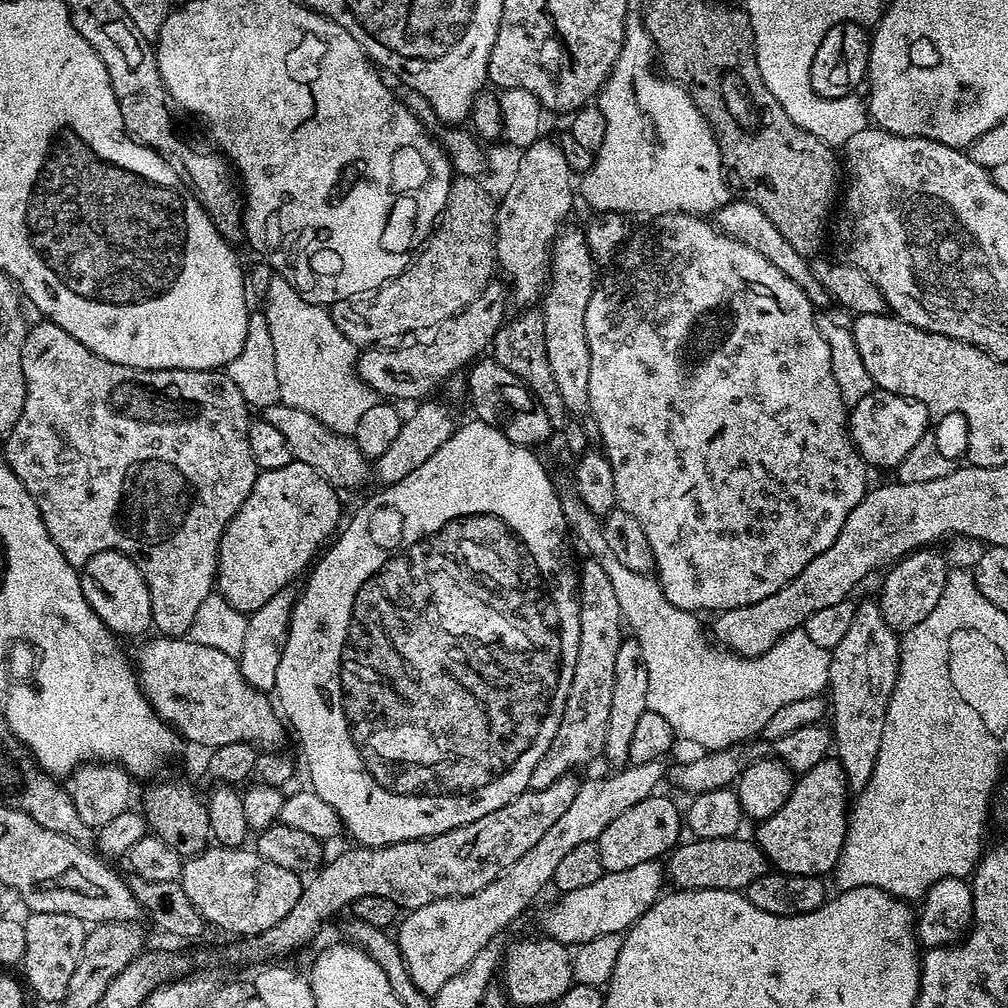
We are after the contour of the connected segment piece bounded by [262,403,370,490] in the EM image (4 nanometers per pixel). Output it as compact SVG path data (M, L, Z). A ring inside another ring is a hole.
M279 403L274 406L266 406L262 409L262 418L270 422L290 442L292 447L292 459L301 460L306 466L310 466L320 476L325 476L329 484L337 490L343 488L356 488L364 479L370 476L370 460L362 454L362 450L356 444L352 436L343 436L332 432L314 414L306 414L306 410L298 410L298 406L286 406Z

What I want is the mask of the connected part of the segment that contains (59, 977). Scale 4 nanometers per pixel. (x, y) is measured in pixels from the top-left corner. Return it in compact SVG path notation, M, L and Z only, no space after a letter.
M33 912L28 918L23 921L26 932L26 950L22 961L25 976L23 979L26 984L28 979L27 987L30 992L32 987L32 992L38 999L55 1005L64 999L89 929L84 922L69 914Z

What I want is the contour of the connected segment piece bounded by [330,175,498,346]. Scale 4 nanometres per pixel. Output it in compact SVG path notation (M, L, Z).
M457 175L453 179L446 219L429 235L402 274L386 281L374 292L351 296L331 305L334 326L338 326L338 330L342 330L352 344L376 346L409 334L423 333L446 318L458 315L482 294L482 290L493 279L492 267L495 269L498 264L497 201L494 196L492 200L491 194L480 183L479 179L471 176Z

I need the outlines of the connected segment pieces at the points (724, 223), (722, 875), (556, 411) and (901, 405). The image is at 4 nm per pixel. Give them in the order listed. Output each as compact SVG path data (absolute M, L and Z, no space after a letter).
M743 198L729 199L728 203L723 204L714 214L714 223L721 232L750 246L750 250L758 250L758 254L762 254L762 258L774 262L774 266L778 266L778 270L782 270L782 274L786 274L786 278L790 278L790 282L794 282L794 286L801 288L808 301L817 309L824 310L829 307L827 305L830 304L828 290L818 280L818 274L812 269L812 260L798 254L798 250L794 250L794 246L790 246L790 242L786 242L782 230L778 230L778 226L774 226L774 222L770 222L770 218L766 218L766 214L762 214L762 210L758 206L754 206L754 202Z
M737 834L730 838L706 838L705 840L692 838L689 839L689 844L677 843L676 847L666 857L667 879L671 883L673 880L676 883L673 885L685 892L690 890L730 890L731 892L747 890L750 882L754 882L754 878L762 878L770 871L770 865L768 855L760 849L755 839L743 840L742 837L743 835Z
M540 310L521 312L524 312L521 316L514 317L513 315L496 331L496 336L490 345L491 355L503 368L510 370L510 374L519 378L521 384L532 391L538 402L542 402L546 414L550 414L553 429L563 429L570 419L570 413L558 394L558 386L554 383L554 373L550 371L550 358L546 358L544 313Z
M876 390L870 394L866 394L866 398L862 398L857 404L851 405L850 408L850 435L852 443L856 446L856 451L865 462L865 465L876 468L888 468L894 470L902 462L902 458L906 458L906 454L910 454L911 448L917 444L918 438L922 438L924 432L929 431L930 417L928 407L922 402L912 400L908 396L899 396L893 392L885 392Z

